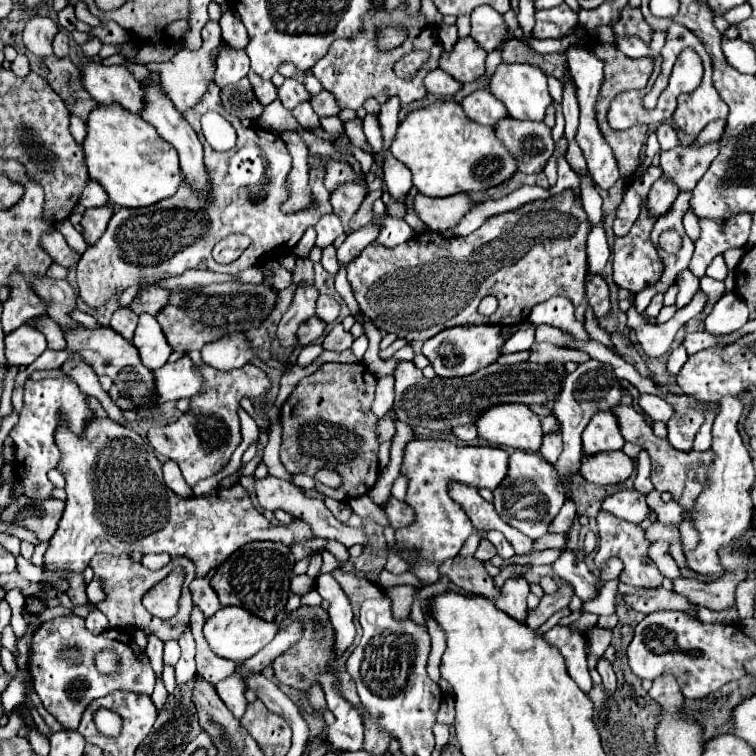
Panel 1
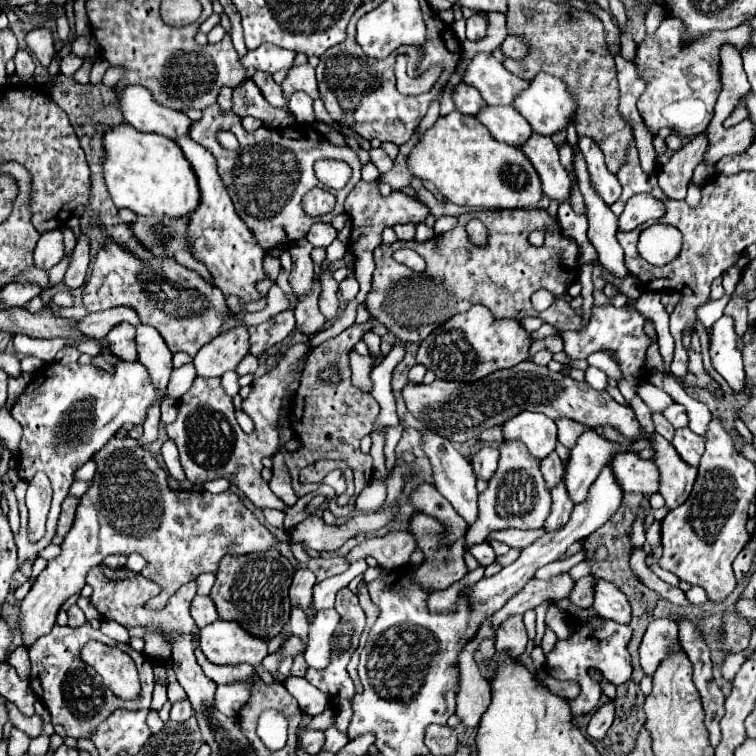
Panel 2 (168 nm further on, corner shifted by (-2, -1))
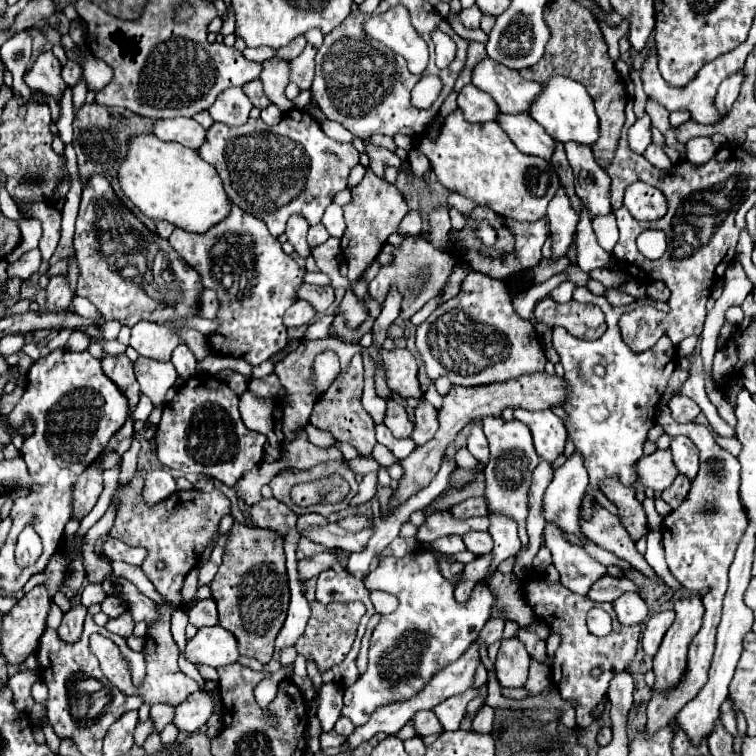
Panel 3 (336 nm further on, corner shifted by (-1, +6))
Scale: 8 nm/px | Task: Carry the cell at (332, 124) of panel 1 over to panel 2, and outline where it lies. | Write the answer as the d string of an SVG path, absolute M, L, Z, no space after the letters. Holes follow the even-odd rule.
M379 147L379 149L371 149L369 155L371 155L371 161L373 161L373 165L379 169L381 175L385 175L385 173L393 167L393 161L389 159L389 155L387 155L381 147Z

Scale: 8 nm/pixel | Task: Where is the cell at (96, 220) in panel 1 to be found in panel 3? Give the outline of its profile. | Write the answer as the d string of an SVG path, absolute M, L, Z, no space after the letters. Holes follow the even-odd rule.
M68 274L52 276L50 284L48 284L46 310L66 310L70 306L72 298L74 298L74 292L72 292L72 286L68 282Z

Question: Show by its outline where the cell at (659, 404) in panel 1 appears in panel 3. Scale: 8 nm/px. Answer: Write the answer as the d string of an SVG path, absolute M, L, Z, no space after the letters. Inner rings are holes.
M672 396L668 400L668 408L676 422L694 422L700 414L700 408L686 396Z

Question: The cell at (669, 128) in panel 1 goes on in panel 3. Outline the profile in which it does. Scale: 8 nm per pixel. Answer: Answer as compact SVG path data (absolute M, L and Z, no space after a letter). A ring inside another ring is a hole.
M652 127L651 131L652 142L650 142L650 146L646 148L644 158L646 158L650 164L654 164L656 168L664 168L664 170L668 170L668 168L672 166L672 162L670 162L670 158L668 158L666 152L664 152L664 146L666 146L664 136L662 136L655 127Z

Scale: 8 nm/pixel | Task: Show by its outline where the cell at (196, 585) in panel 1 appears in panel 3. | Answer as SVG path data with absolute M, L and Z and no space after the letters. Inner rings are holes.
M206 598L206 600L196 602L196 604L188 610L188 620L190 620L190 624L194 624L196 628L218 624L218 614L216 614L216 602L214 602L214 598Z

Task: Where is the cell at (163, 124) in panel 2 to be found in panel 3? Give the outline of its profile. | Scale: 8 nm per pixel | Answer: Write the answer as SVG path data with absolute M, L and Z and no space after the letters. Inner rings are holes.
M168 118L168 120L152 120L154 136L160 140L178 142L186 148L198 150L206 140L206 130L192 118Z

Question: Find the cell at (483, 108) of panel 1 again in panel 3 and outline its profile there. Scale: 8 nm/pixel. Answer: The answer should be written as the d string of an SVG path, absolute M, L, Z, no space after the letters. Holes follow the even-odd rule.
M528 112L522 114L498 114L500 128L510 136L514 146L532 156L540 156L544 160L550 160L554 152L554 138L548 136L534 118L530 118Z

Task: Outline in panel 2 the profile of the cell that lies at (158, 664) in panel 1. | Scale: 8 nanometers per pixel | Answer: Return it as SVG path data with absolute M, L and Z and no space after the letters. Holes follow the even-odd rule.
M155 685L155 691L153 691L153 701L151 701L151 707L153 711L159 711L163 707L163 703L167 701L167 689L163 689L161 685Z

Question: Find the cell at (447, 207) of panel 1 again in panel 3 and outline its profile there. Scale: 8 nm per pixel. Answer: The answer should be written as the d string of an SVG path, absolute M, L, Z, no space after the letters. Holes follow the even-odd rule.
M372 170L366 172L362 182L352 188L352 202L344 206L346 232L342 236L342 254L348 264L348 282L356 284L366 268L376 260L378 252L386 244L386 238L398 230L398 224L408 214L408 202L394 184L384 182Z

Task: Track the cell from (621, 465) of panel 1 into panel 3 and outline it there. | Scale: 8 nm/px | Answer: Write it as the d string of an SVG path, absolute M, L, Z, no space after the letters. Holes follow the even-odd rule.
M656 450L648 456L642 456L638 460L636 470L638 470L638 482L656 492L666 490L678 474L670 450Z

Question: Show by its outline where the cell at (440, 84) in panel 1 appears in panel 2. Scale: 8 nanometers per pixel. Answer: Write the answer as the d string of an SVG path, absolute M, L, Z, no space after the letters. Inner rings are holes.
M459 83L453 91L453 101L457 105L457 111L463 113L463 115L471 115L471 117L477 117L477 113L487 105L481 97L481 93L471 87L471 85L465 85L465 83Z

